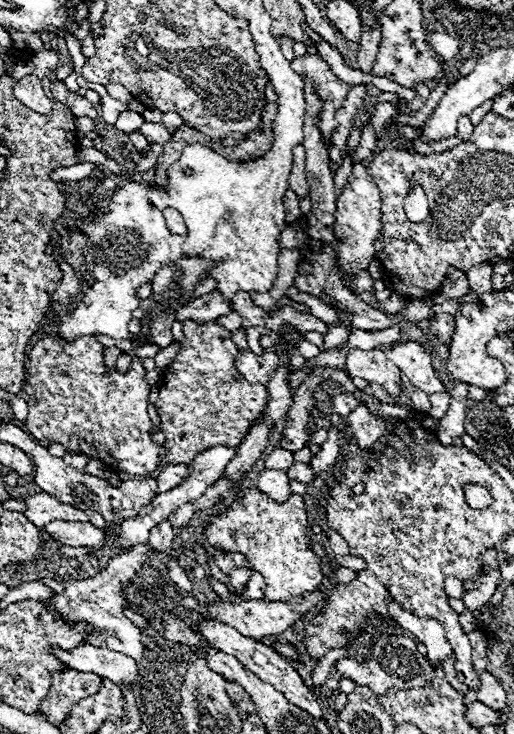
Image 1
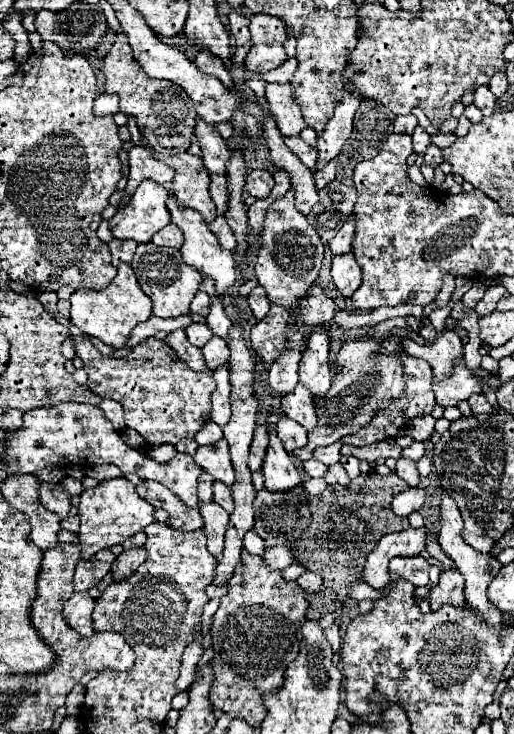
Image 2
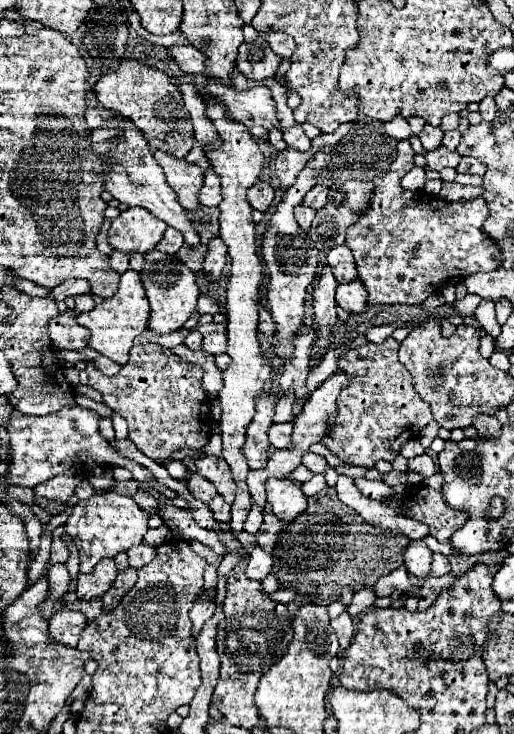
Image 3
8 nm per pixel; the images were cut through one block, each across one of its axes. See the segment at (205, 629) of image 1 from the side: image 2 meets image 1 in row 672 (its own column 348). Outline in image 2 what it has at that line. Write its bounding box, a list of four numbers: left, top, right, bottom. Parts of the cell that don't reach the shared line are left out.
[332,252,362,298]

